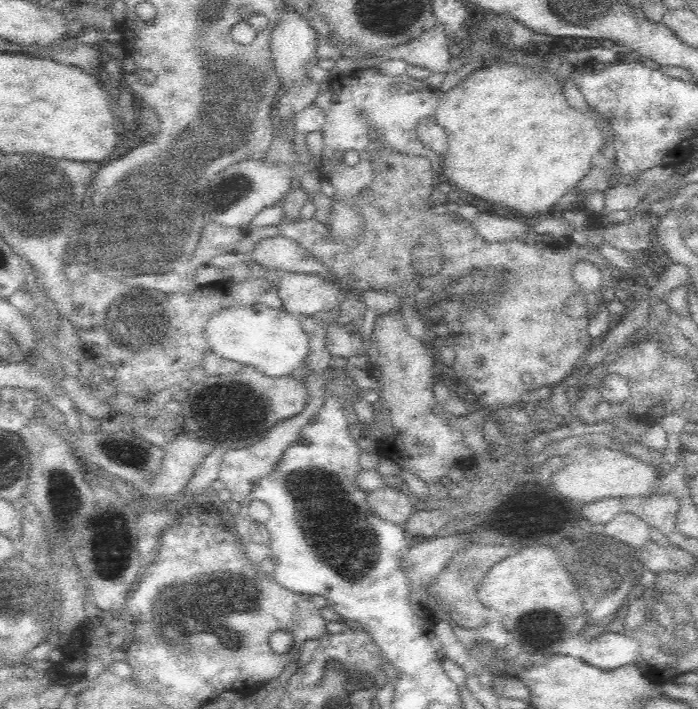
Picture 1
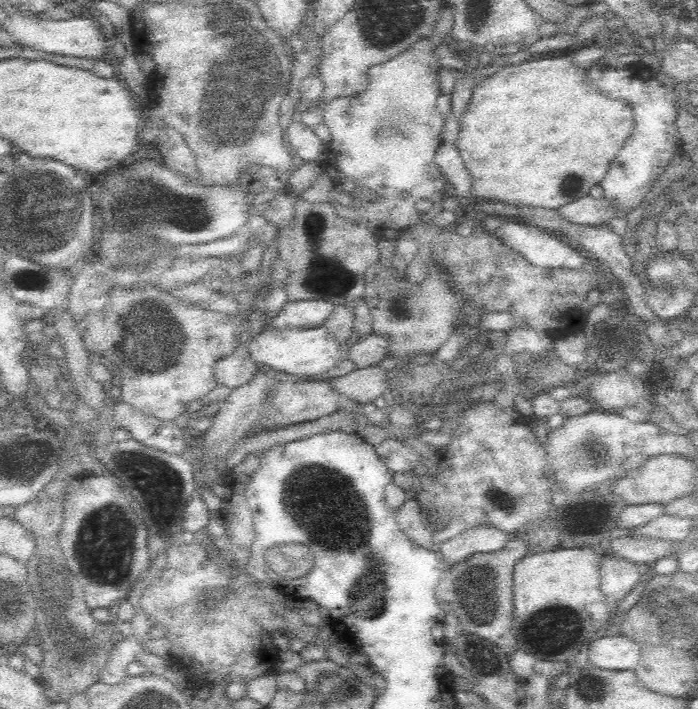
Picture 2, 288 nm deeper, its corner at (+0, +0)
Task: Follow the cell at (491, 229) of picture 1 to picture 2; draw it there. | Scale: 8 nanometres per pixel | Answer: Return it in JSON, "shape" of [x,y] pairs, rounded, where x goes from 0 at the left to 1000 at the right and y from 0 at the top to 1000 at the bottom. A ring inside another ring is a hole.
{"shape":[[[719,313],[713,324],[708,324],[716,339],[745,355],[759,372],[779,378],[828,378],[840,367],[840,358],[811,347],[805,339],[797,339],[785,327],[777,327],[765,319],[745,319],[742,313]]]}

